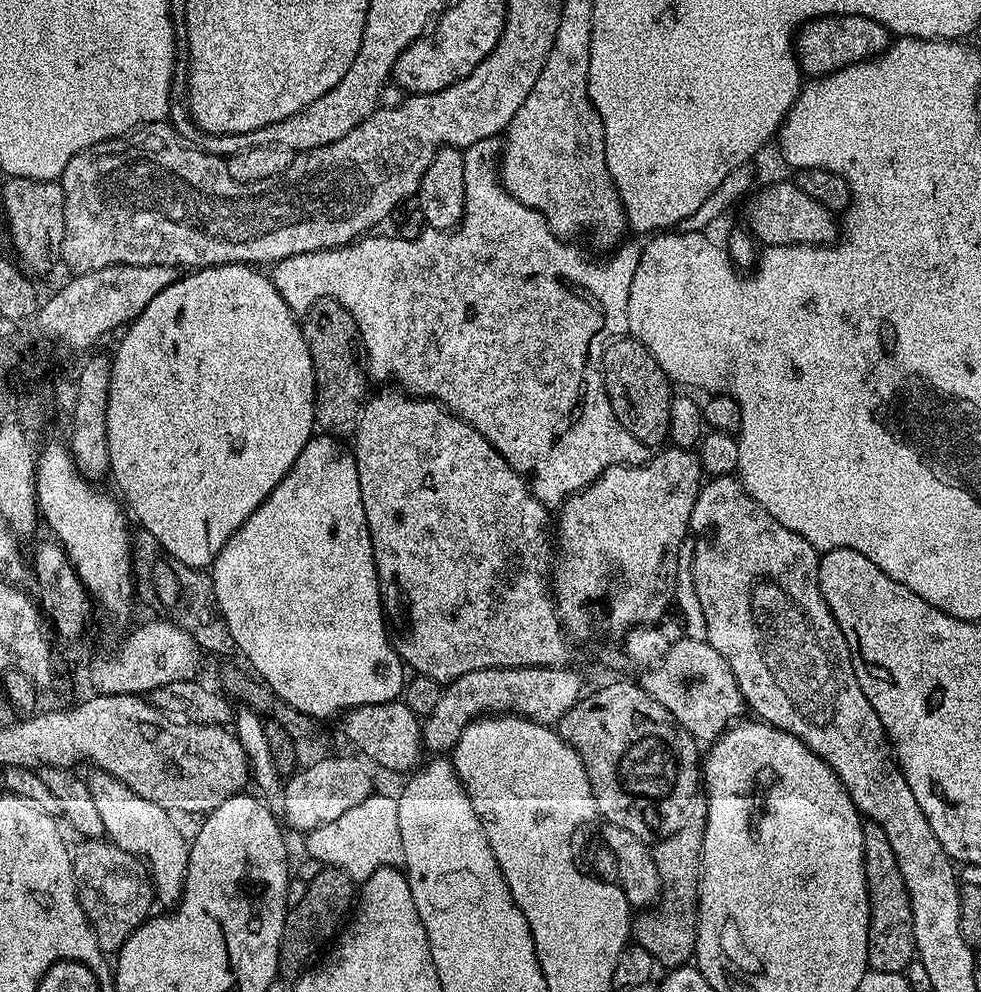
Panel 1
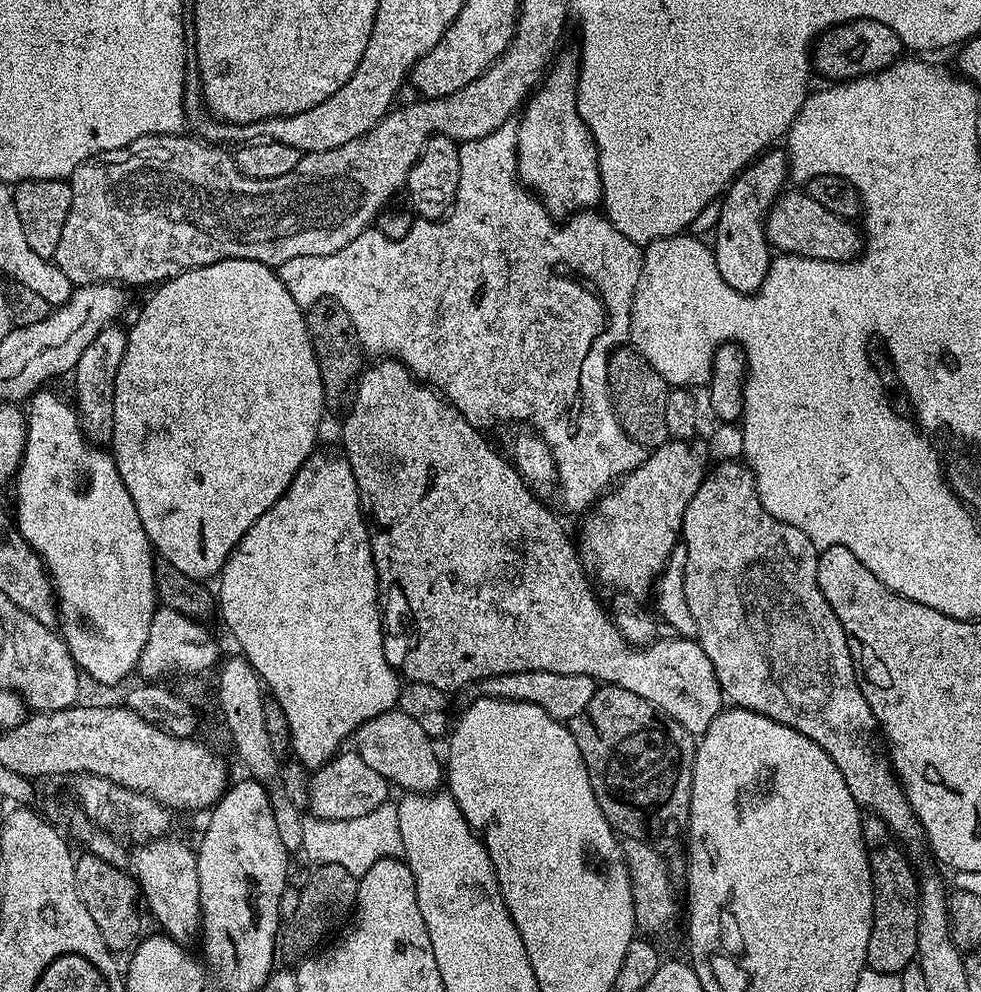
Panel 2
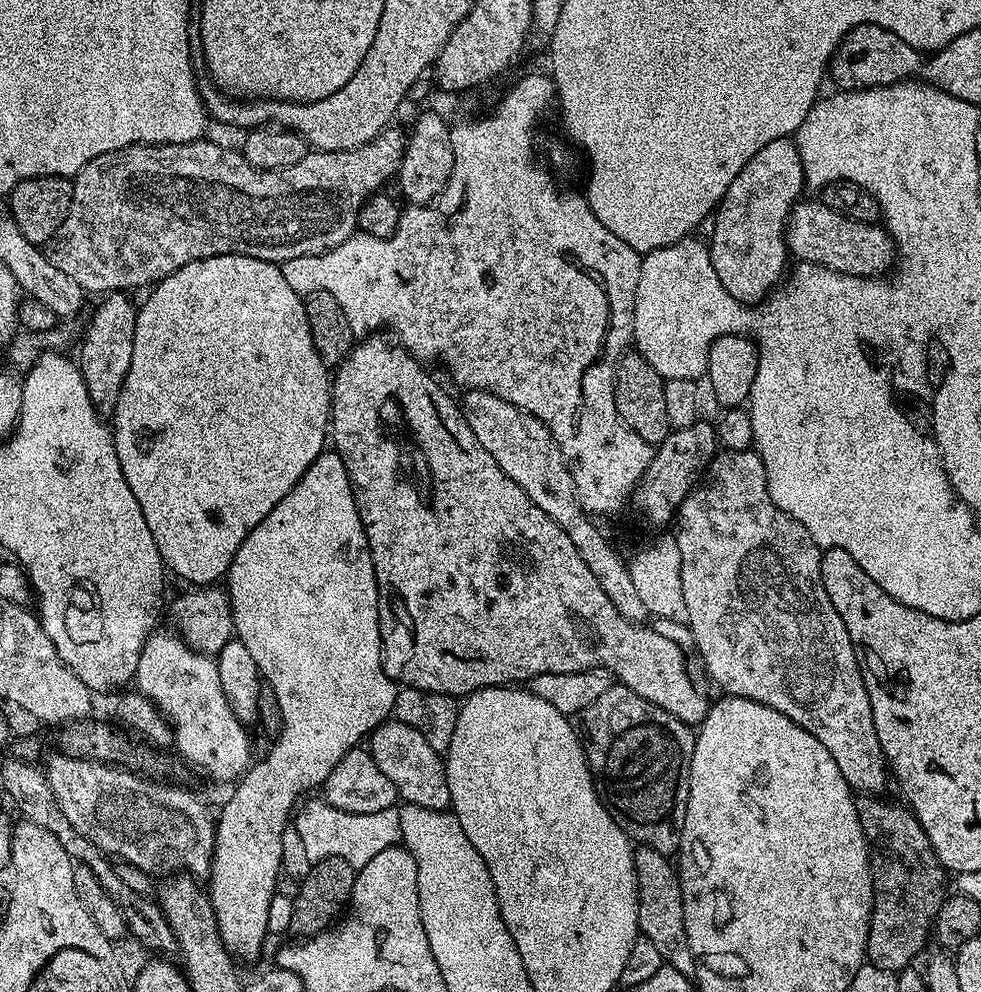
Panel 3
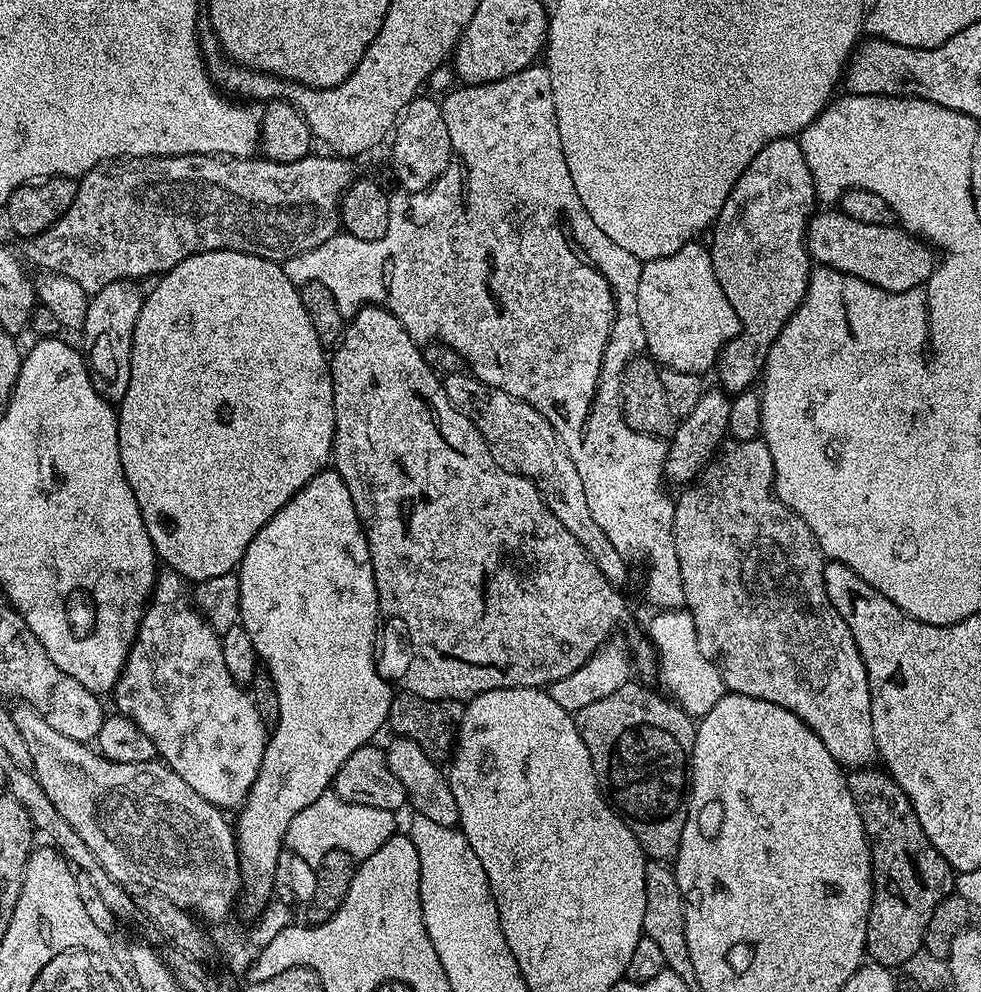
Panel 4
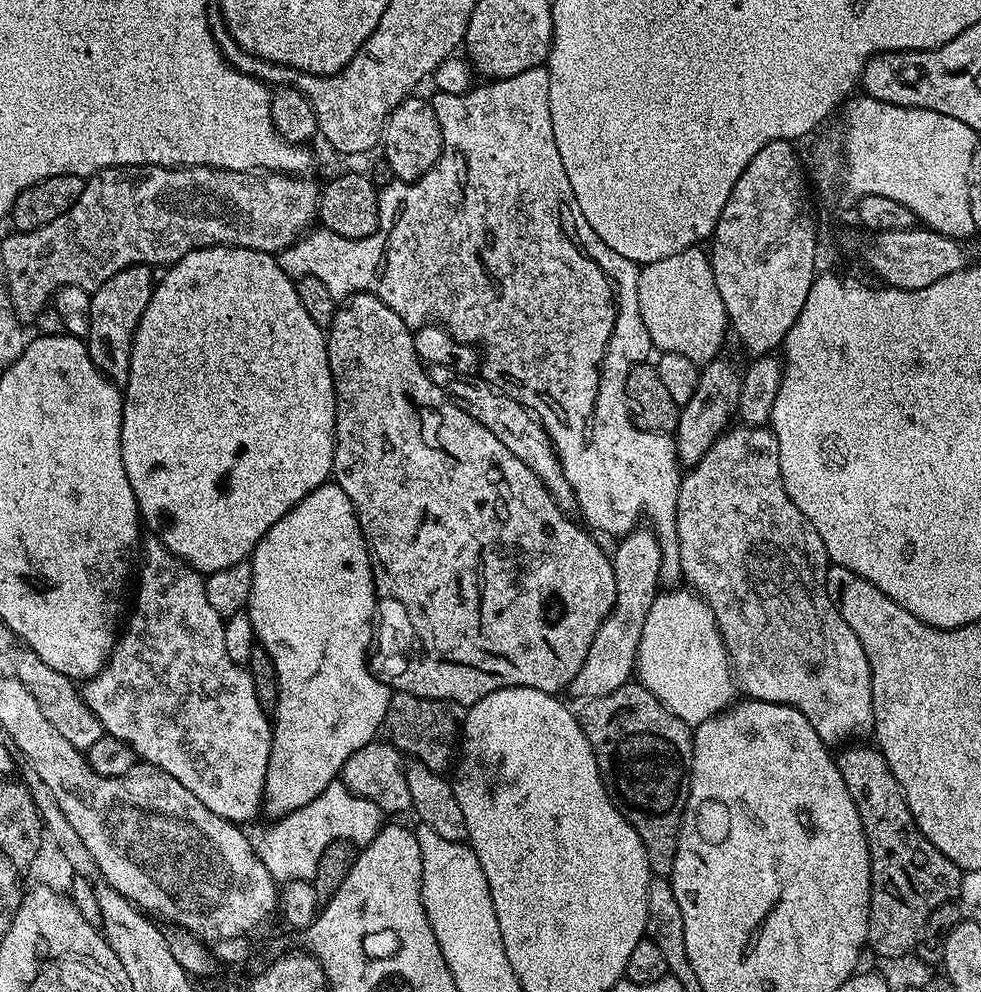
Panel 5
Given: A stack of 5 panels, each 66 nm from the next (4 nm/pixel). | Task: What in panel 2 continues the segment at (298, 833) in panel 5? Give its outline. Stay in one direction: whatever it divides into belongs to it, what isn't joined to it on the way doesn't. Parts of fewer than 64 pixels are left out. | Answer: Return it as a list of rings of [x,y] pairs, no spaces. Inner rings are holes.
[[[389,802],[378,806],[362,818],[349,820],[305,819],[302,826],[302,852],[308,855],[313,865],[341,863],[343,869],[357,878],[364,876],[374,862],[382,858],[403,857],[402,830],[398,830],[398,810],[396,804]]]

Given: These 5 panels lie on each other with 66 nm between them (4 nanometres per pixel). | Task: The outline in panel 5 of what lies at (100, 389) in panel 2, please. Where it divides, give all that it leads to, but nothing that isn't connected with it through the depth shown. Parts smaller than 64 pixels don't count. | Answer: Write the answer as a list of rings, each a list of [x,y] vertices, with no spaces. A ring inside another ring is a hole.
[[[135,264],[110,278],[101,288],[91,293],[90,330],[86,337],[88,353],[94,366],[110,383],[123,386],[128,383],[130,370],[130,354],[134,334],[138,330],[138,322],[142,318],[142,310],[146,310],[146,302],[150,302],[154,287],[153,269],[146,264]]]

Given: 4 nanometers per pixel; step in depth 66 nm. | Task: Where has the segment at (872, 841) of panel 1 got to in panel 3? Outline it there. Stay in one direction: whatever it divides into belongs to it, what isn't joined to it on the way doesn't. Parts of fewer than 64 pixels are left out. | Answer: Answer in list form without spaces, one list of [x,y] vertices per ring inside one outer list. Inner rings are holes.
[[[864,794],[856,800],[858,822],[865,836],[896,836],[889,848],[880,848],[877,852],[875,849],[870,856],[872,916],[868,919],[866,956],[874,966],[900,974],[930,940],[936,912],[946,895],[946,869],[936,857],[930,838],[926,830],[922,830],[912,809],[884,798],[880,794]],[[912,836],[916,836],[916,840]]]

